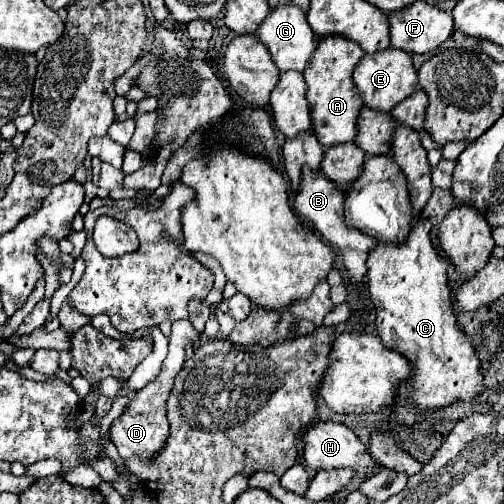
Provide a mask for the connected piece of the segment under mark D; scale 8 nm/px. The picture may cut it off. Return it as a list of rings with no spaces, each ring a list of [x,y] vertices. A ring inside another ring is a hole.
[[[188,320],[174,322],[172,334],[170,334],[170,350],[168,350],[166,360],[162,362],[160,374],[138,392],[138,396],[128,404],[124,414],[120,418],[116,418],[114,424],[110,426],[110,440],[114,442],[114,446],[118,448],[118,454],[124,460],[128,460],[132,456],[138,456],[142,460],[152,460],[156,454],[162,452],[162,446],[166,446],[166,440],[170,436],[170,422],[166,418],[166,400],[170,396],[178,370],[182,370],[182,366],[184,366],[184,360],[186,360],[184,350],[188,344],[192,344],[196,348],[200,344],[200,334],[190,326]]]

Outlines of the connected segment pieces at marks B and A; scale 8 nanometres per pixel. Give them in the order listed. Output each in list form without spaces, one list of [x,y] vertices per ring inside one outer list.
[[[304,166],[302,178],[300,178],[300,188],[294,198],[294,210],[298,212],[298,216],[304,222],[312,224],[312,228],[316,232],[320,232],[320,236],[324,240],[328,240],[332,246],[340,248],[350,282],[362,282],[362,278],[366,274],[366,256],[368,256],[370,248],[374,246],[374,240],[368,238],[366,234],[362,234],[360,230],[346,226],[346,222],[344,222],[344,192],[338,190],[336,182],[326,178],[322,170],[312,170],[310,166]]]
[[[326,36],[318,38],[318,46],[314,56],[310,58],[304,78],[308,84],[308,102],[310,102],[310,118],[312,132],[324,148],[330,148],[340,142],[350,142],[356,136],[356,118],[362,106],[362,98],[352,82],[352,72],[362,58],[362,48],[356,42],[350,42],[342,36]]]

